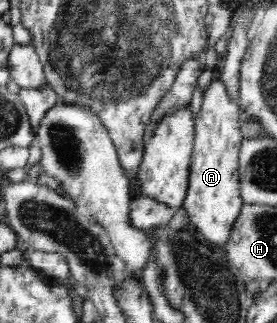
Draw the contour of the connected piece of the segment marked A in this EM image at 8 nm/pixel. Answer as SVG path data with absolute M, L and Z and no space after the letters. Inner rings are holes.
M214 79L205 91L204 103L195 118L195 139L191 154L191 165L189 172L189 187L183 200L183 208L190 219L190 226L198 233L206 243L214 244L224 249L227 240L230 239L230 229L234 221L240 215L243 199L241 196L241 180L239 173L239 157L243 135L240 131L240 105L232 102L225 92L224 83L221 79Z

